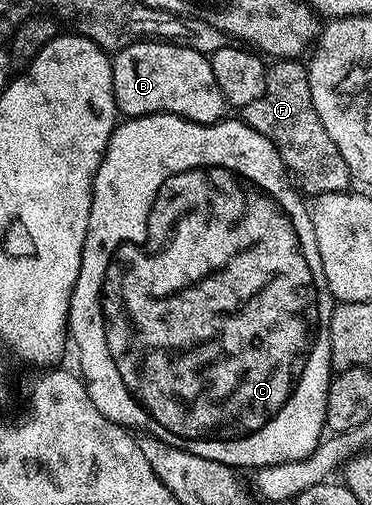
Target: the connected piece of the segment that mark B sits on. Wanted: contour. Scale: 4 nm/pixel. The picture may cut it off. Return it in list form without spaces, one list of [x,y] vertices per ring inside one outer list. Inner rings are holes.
[[[133,40],[122,45],[121,49],[112,55],[111,61],[113,95],[117,101],[118,111],[125,118],[141,118],[144,114],[174,114],[185,118],[188,122],[209,126],[226,117],[227,103],[223,92],[219,92],[219,84],[215,84],[215,72],[211,68],[209,58],[195,52],[189,46],[164,40]]]

